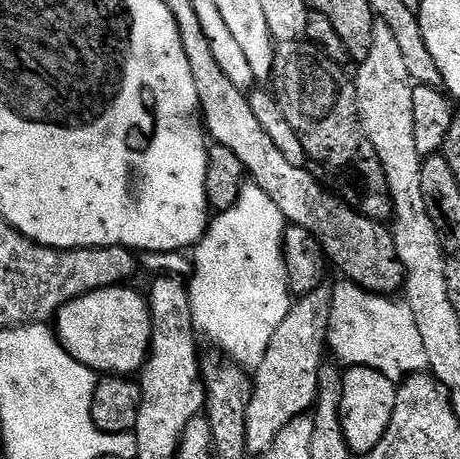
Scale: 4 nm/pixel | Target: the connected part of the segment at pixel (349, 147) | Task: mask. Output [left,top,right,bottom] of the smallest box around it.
[271,41,393,223]

